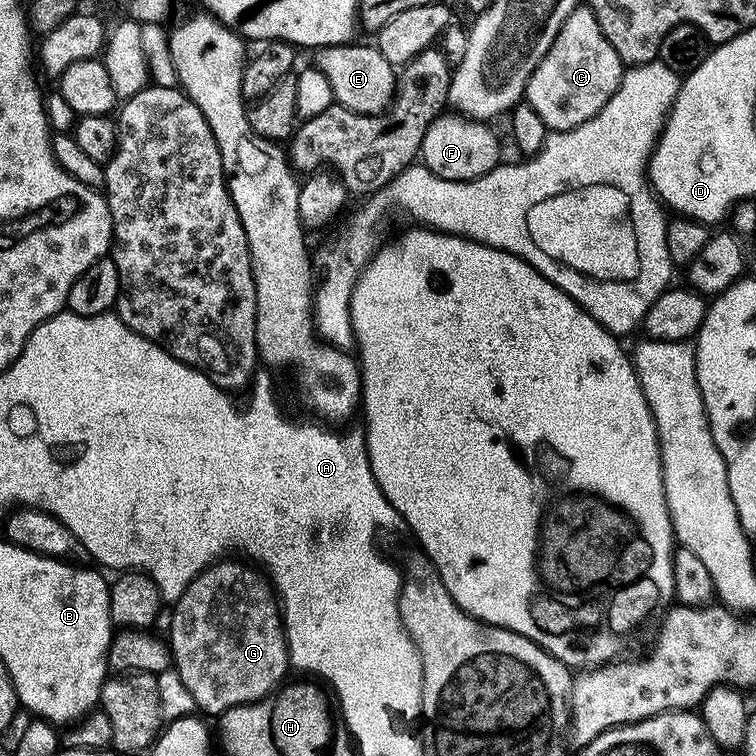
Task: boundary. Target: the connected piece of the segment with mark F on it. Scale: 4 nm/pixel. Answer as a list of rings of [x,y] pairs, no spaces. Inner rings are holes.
[[[446,112],[437,116],[435,120],[432,120],[423,136],[419,155],[421,163],[436,177],[445,178],[446,181],[470,181],[485,176],[490,170],[499,167],[500,164],[499,135],[494,134],[489,128],[491,127],[483,121],[470,120],[459,114]]]

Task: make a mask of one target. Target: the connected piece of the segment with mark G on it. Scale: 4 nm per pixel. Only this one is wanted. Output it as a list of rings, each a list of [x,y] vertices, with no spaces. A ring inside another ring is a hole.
[[[236,558],[217,560],[188,583],[171,608],[172,625],[168,628],[167,636],[171,663],[182,678],[186,690],[190,690],[190,698],[194,698],[201,713],[219,714],[234,706],[253,704],[273,691],[285,679],[283,676],[290,672],[288,643],[284,637],[279,603],[269,581],[251,563]]]

